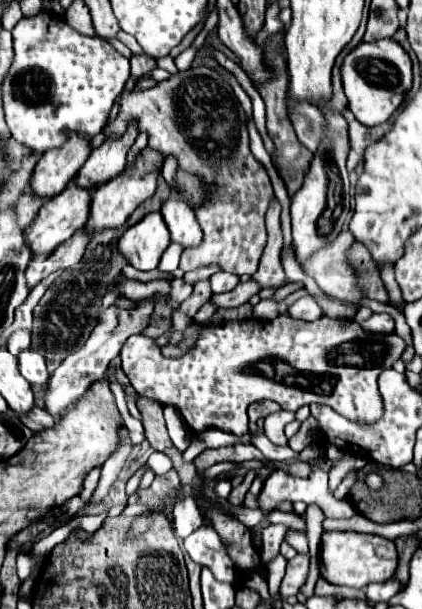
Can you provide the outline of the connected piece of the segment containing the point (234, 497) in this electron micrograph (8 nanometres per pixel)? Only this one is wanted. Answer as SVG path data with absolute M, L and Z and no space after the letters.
M253 470L249 471L247 475L244 477L244 480L241 483L241 485L233 488L228 497L228 501L235 506L241 506L244 502L245 495L250 489L252 482L255 478L255 472Z

